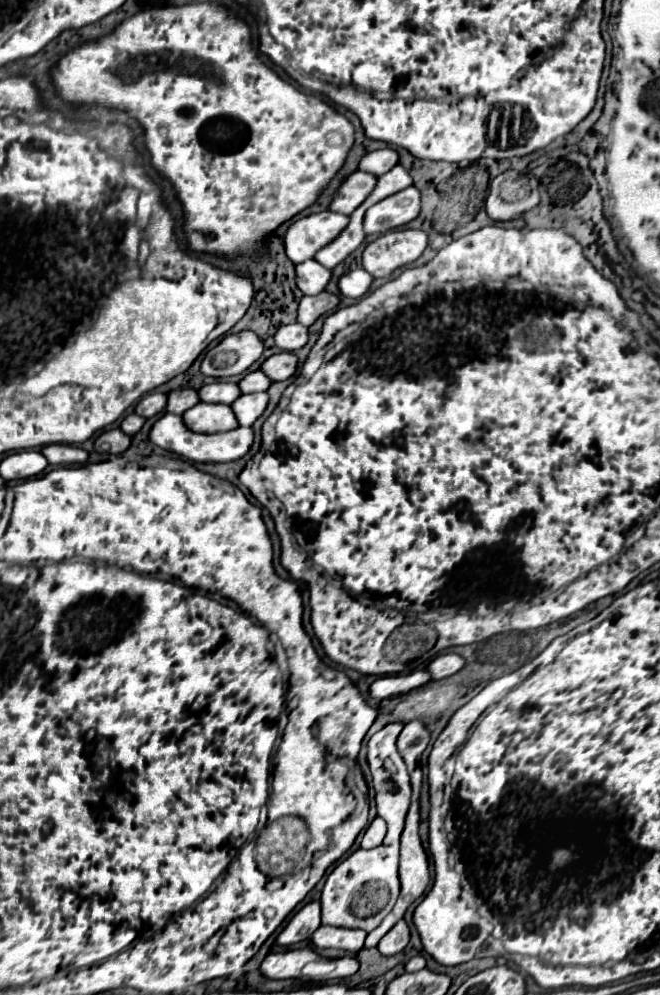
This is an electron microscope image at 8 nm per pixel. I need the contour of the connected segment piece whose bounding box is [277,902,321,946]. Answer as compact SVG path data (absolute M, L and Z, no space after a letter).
M309 902L305 904L283 928L279 934L277 942L281 946L293 946L297 942L303 942L311 938L311 934L321 926L321 904L319 902Z

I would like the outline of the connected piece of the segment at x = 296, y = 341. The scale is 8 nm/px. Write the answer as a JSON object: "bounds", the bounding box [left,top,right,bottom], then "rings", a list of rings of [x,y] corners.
{"bounds":[275,324,307,352],"rings":[[[287,324],[275,334],[275,344],[281,350],[295,352],[307,344],[307,328],[303,324]]]}

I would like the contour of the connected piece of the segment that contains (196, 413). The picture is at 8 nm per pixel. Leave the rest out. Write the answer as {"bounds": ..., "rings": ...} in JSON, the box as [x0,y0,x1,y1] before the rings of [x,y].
{"bounds":[183,402,239,434],"rings":[[[199,402],[199,406],[193,406],[183,414],[183,420],[187,428],[201,434],[215,434],[215,432],[227,432],[239,426],[233,408],[227,404],[207,404]]]}

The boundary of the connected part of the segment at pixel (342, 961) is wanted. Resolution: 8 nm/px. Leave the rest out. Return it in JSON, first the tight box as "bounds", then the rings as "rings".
{"bounds":[329,956,359,978],"rings":[[[343,956],[335,960],[335,970],[329,974],[329,978],[347,978],[353,976],[359,970],[359,962],[353,956]]]}

